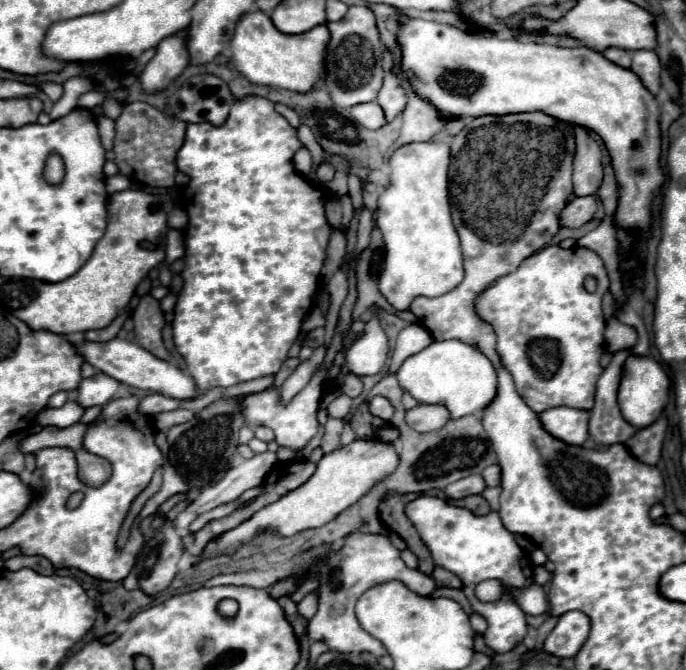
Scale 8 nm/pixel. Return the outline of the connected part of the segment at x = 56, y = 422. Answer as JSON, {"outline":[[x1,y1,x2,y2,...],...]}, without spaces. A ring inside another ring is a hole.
{"outline":[[66,401,62,407,58,407,58,409,44,409,38,417,36,417,36,421,38,421,38,425,42,425,42,427,48,427,48,425,52,425,52,427,70,427,70,425,74,425,74,423,78,423,80,421,80,417,84,415,84,409,76,403,76,401]]}

